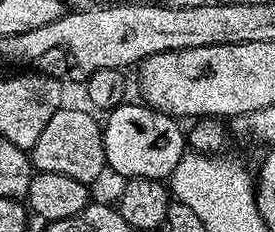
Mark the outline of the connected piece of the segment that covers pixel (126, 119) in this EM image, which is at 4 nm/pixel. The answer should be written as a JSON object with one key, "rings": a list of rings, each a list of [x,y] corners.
{"rings":[[[126,101],[122,106],[115,107],[107,112],[102,123],[104,133],[104,148],[106,149],[106,167],[109,172],[116,175],[124,175],[129,179],[158,179],[167,180],[174,173],[175,167],[186,152],[186,131],[179,127],[177,120],[164,111],[157,111],[155,107],[149,107],[143,102]]]}

